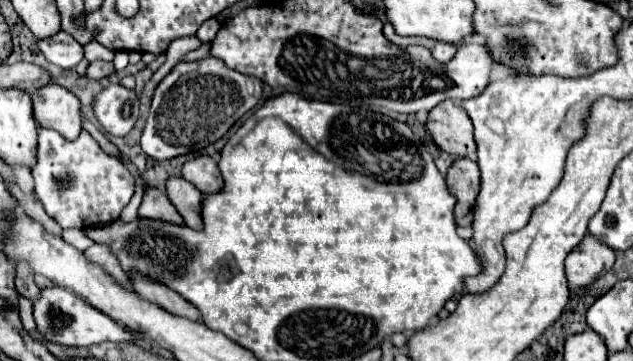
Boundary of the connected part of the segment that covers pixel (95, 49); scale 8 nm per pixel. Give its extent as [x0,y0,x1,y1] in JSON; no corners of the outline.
[83,42,115,62]

